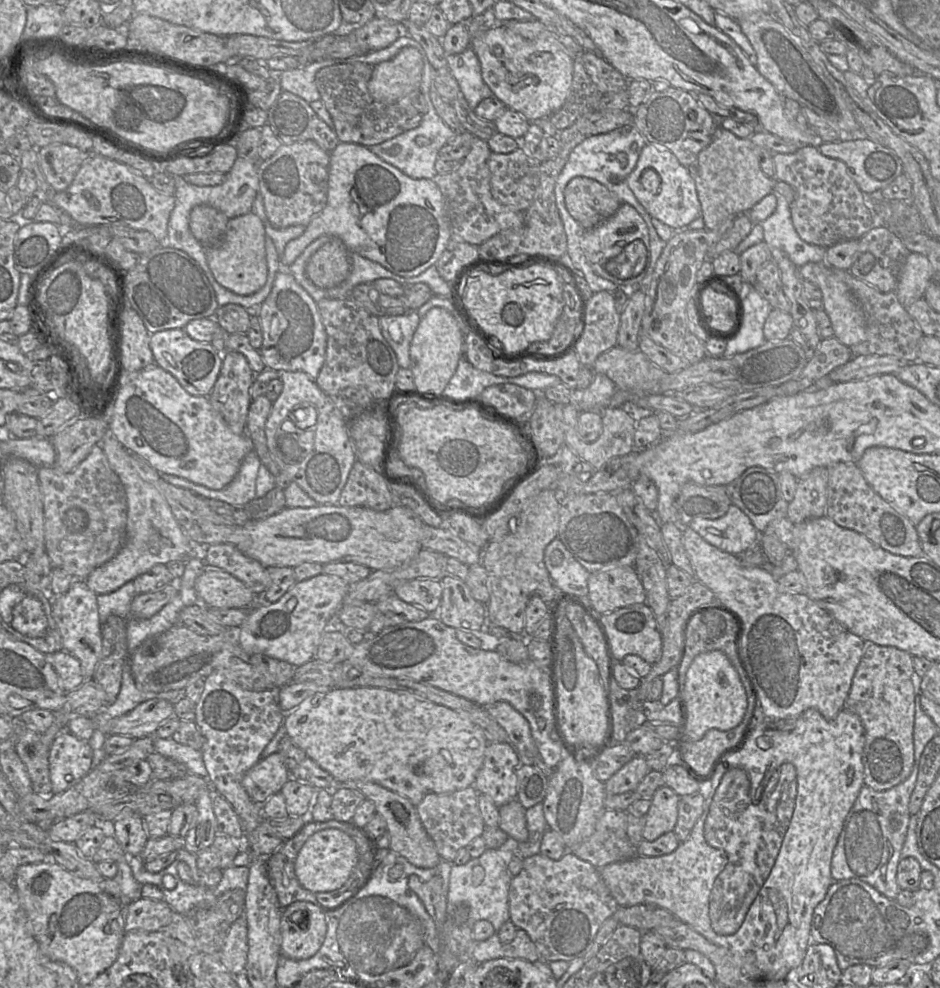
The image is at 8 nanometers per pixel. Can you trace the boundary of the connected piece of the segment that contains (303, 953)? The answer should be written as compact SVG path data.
M296 901L281 912L281 953L292 960L314 956L327 932L326 911L306 901Z

